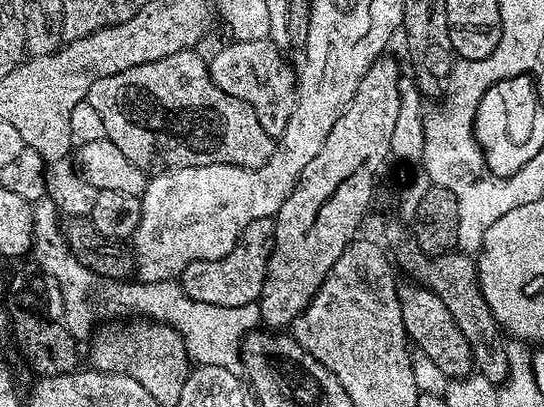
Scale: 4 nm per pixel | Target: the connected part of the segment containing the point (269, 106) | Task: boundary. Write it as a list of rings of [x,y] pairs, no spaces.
[[[236,41],[231,45],[216,51],[209,57],[211,81],[221,91],[241,99],[251,105],[267,134],[280,138],[285,131],[285,123],[289,123],[289,115],[293,115],[295,106],[295,91],[297,88],[297,73],[282,57],[280,46],[265,41]]]

